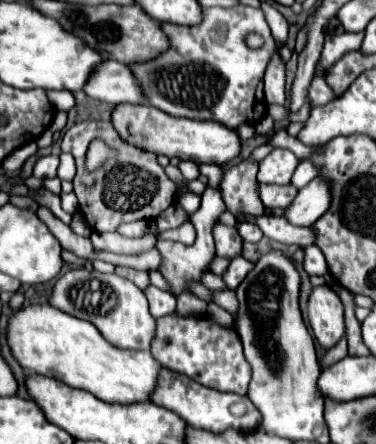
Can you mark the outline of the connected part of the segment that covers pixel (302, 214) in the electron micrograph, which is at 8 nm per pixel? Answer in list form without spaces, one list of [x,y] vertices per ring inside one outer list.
[[[312,180],[298,190],[292,204],[284,210],[284,218],[294,226],[312,226],[328,210],[328,188],[320,180]]]

